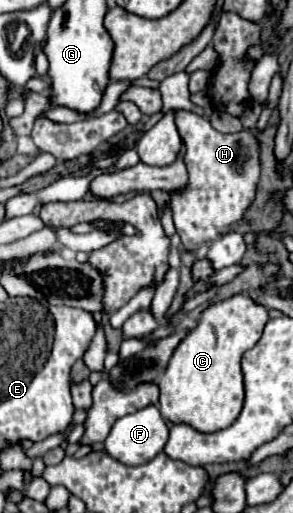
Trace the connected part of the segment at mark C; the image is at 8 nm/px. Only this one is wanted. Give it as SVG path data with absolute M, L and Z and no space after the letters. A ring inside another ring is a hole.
M247 292L209 304L201 312L195 328L179 342L159 380L159 410L163 418L173 424L189 424L201 432L217 432L231 426L241 412L245 396L241 358L245 350L259 342L267 320L269 310L259 302L253 302Z

